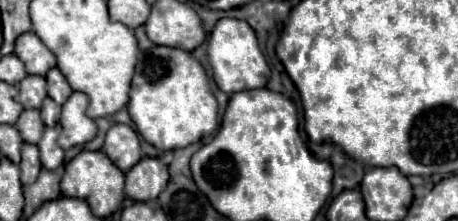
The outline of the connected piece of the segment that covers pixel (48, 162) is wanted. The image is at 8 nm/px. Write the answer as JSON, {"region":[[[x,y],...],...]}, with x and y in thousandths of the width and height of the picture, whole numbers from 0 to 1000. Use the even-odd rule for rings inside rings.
{"region":[[[131,570],[100,579],[92,633],[83,643],[87,724],[100,769],[122,769],[140,733],[140,679],[127,661],[127,615],[131,615]]]}

